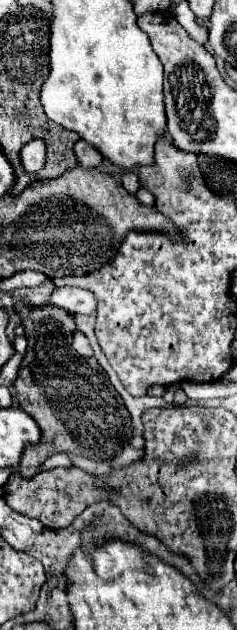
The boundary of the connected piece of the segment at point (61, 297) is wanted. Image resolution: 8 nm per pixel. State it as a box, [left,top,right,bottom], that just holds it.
[52,287,98,315]

